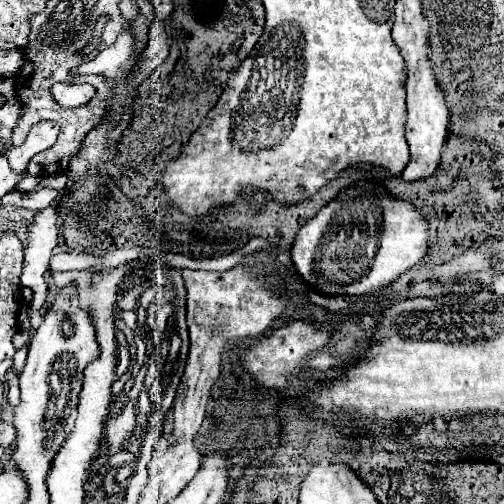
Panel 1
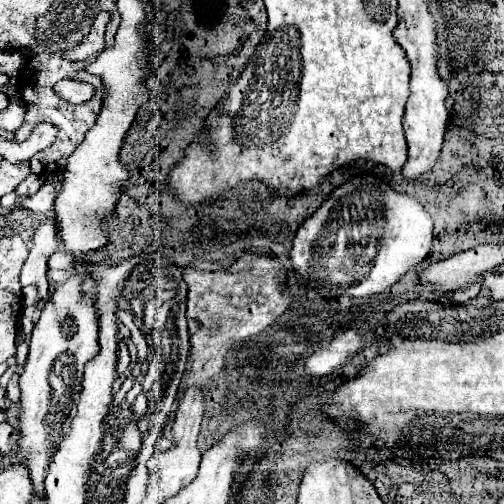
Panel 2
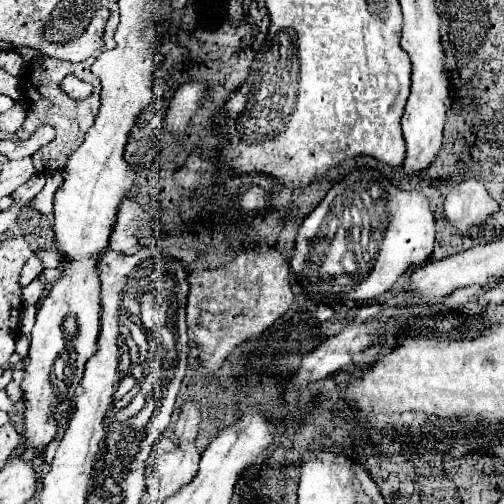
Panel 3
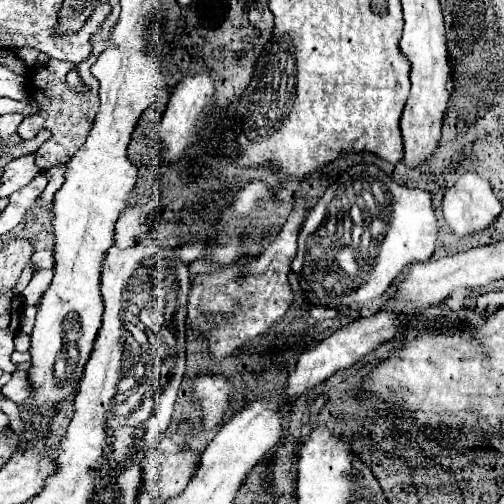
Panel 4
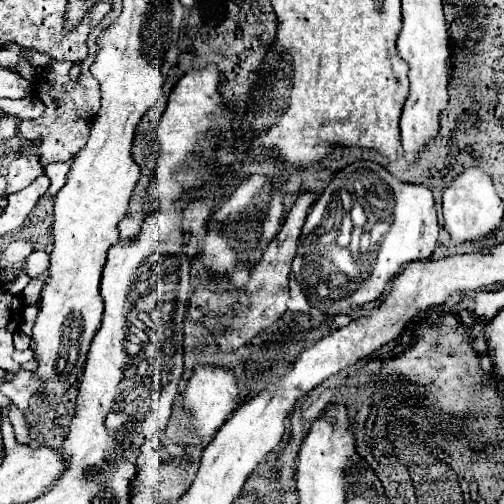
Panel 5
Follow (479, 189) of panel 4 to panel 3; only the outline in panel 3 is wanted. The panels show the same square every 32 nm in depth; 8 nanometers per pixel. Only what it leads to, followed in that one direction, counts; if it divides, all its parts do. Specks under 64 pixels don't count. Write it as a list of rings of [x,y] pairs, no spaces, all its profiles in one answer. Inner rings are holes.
[[[468,176],[446,198],[446,218],[456,232],[468,232],[472,226],[486,224],[486,220],[498,210],[498,204],[490,198],[484,180]]]

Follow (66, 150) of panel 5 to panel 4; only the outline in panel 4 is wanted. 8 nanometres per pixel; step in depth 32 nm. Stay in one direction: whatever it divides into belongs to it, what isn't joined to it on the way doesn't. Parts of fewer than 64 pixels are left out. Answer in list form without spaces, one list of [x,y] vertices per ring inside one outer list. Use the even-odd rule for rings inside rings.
[[[48,60],[46,64],[32,66],[30,72],[26,74],[26,80],[28,80],[28,94],[38,102],[40,112],[36,116],[26,116],[24,118],[24,122],[18,128],[18,136],[23,140],[29,140],[40,130],[52,130],[52,140],[46,142],[44,150],[36,152],[36,166],[44,172],[50,166],[66,164],[72,158],[72,154],[84,144],[84,140],[88,136],[88,130],[90,130],[90,126],[94,122],[94,116],[98,112],[98,80],[90,74],[90,60],[82,62],[80,66],[70,64],[70,62],[60,62],[60,60]],[[74,68],[78,70],[82,82],[92,86],[92,90],[88,94],[75,94],[64,84],[66,74],[70,70],[74,70]],[[52,108],[62,108],[62,112],[58,110],[54,114]]]

